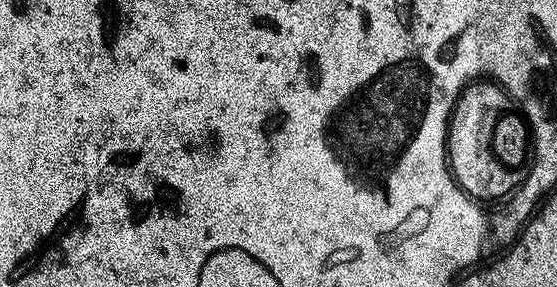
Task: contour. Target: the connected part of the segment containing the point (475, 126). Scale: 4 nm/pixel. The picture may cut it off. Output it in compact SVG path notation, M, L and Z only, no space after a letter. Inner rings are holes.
M494 81L468 83L447 121L447 165L456 185L476 201L506 200L521 182L520 172L502 164L494 156L491 144L494 125L509 111L512 103L511 96Z

